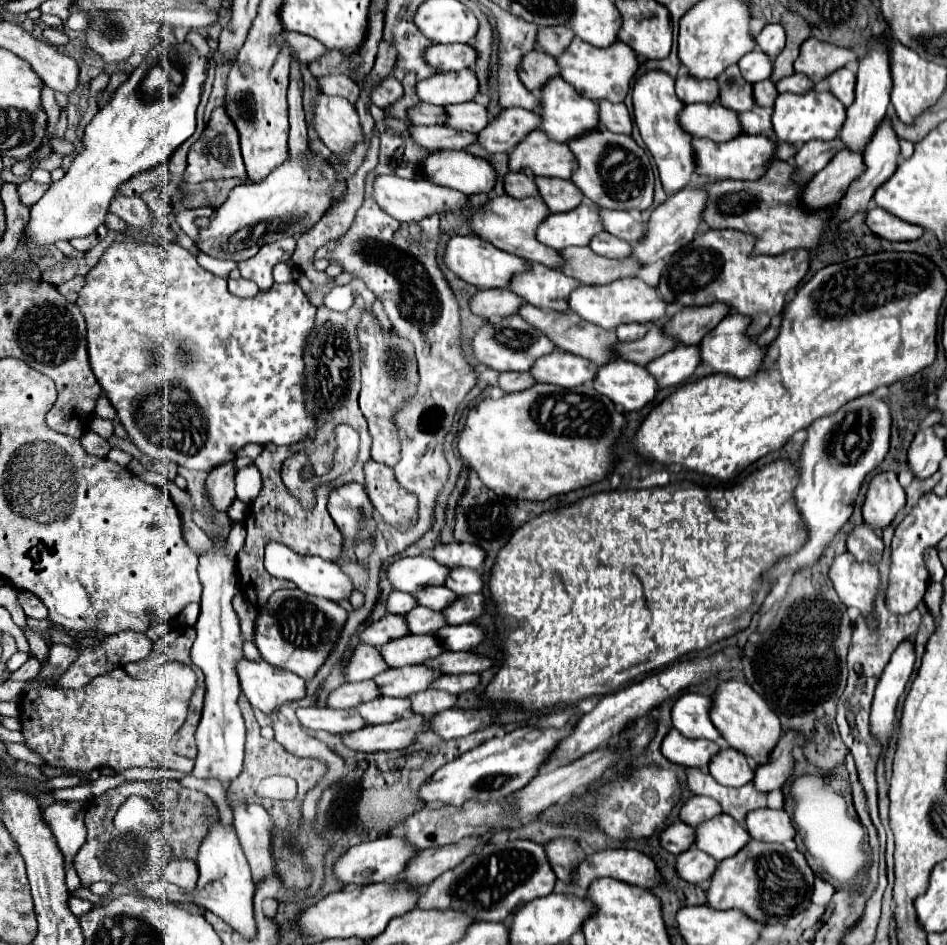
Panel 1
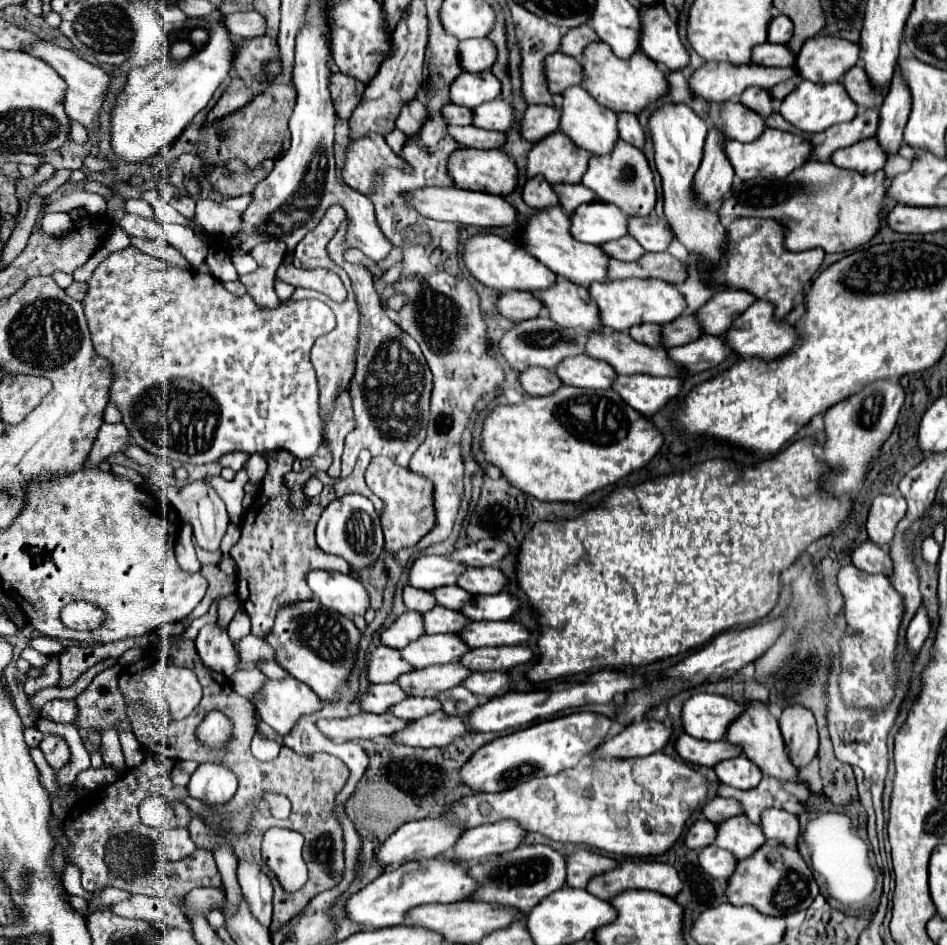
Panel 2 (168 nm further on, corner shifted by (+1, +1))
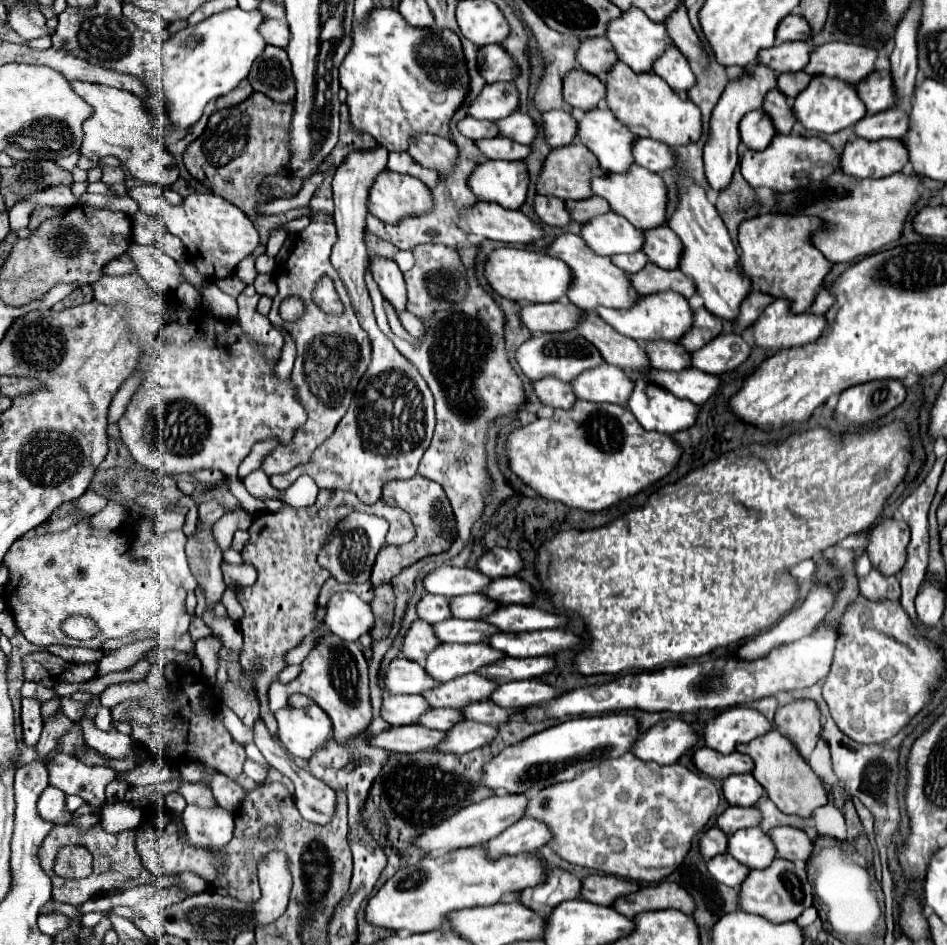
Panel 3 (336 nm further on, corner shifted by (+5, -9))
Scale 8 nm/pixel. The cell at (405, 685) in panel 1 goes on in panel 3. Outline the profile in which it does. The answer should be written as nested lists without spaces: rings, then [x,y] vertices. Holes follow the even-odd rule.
[[[468,674],[438,686],[438,690],[428,690],[424,698],[432,708],[464,708],[472,702],[488,700],[496,688],[496,682],[480,674]]]

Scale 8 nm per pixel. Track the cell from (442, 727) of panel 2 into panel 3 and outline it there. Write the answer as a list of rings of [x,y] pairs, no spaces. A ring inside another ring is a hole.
[[[464,720],[448,732],[446,740],[438,746],[438,750],[454,752],[454,754],[466,754],[466,752],[472,752],[480,746],[490,744],[496,738],[496,734],[498,734],[498,728],[494,728],[490,724]]]

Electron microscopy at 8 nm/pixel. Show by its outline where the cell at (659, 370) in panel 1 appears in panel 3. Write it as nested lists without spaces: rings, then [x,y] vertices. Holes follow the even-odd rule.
[[[722,332],[704,348],[692,352],[692,366],[706,374],[724,374],[738,368],[750,356],[748,342],[734,332]]]

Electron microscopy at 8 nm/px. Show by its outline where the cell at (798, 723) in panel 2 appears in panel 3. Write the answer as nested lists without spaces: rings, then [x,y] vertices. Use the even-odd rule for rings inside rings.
[[[792,700],[776,710],[776,728],[792,738],[798,752],[808,758],[820,738],[820,710],[814,700]]]

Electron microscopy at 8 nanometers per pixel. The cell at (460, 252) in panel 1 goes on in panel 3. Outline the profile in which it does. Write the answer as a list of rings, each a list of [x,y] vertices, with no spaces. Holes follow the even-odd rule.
[[[498,248],[490,254],[490,258],[486,262],[486,280],[500,296],[526,306],[526,304],[562,300],[566,296],[574,276],[572,276],[572,270],[564,262],[560,262],[544,252]]]

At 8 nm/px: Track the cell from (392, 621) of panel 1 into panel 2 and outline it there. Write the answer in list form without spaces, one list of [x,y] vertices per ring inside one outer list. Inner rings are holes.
[[[404,612],[402,616],[398,616],[390,628],[386,628],[380,634],[380,642],[384,646],[390,648],[404,648],[406,644],[410,644],[412,640],[420,638],[424,634],[424,622],[422,622],[422,614],[420,612]]]

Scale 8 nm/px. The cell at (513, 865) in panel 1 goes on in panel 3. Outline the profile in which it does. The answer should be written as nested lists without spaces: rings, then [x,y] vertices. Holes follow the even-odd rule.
[[[554,868],[554,870],[548,870],[546,874],[546,880],[550,880],[546,886],[538,886],[540,890],[544,890],[544,898],[536,898],[536,892],[538,888],[526,888],[520,896],[520,902],[526,904],[528,908],[534,908],[534,910],[542,910],[542,914],[550,914],[560,902],[564,900],[574,900],[578,898],[580,894],[580,888],[582,888],[582,880],[572,876],[570,872],[566,870],[560,870],[560,868]]]

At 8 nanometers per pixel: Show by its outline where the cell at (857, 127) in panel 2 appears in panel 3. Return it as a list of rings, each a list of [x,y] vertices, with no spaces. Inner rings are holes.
[[[890,108],[874,116],[864,116],[854,126],[854,134],[866,140],[904,138],[906,130],[910,130],[910,112],[900,108]]]

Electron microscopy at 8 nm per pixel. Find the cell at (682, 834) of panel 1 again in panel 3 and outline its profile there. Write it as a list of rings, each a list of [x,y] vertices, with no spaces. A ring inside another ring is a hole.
[[[710,828],[700,838],[700,854],[704,854],[706,860],[724,854],[728,850],[728,836],[720,828]]]

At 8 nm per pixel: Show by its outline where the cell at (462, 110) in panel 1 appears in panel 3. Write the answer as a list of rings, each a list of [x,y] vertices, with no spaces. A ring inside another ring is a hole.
[[[520,110],[504,120],[498,120],[496,126],[500,130],[500,136],[512,138],[514,142],[520,142],[520,144],[534,144],[536,134],[538,134],[538,126],[532,120],[532,116]]]

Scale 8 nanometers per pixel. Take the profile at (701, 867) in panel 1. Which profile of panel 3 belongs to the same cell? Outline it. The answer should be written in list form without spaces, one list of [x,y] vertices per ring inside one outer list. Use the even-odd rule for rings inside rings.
[[[722,854],[722,856],[714,856],[712,860],[708,860],[708,872],[718,882],[724,882],[726,886],[738,888],[744,882],[744,878],[750,874],[750,868],[742,866],[730,854]]]

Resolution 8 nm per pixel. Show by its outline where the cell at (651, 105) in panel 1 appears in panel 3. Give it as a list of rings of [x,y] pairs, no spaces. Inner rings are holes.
[[[680,178],[680,190],[680,204],[668,222],[668,226],[680,236],[684,244],[680,270],[696,282],[696,290],[704,298],[704,306],[712,314],[726,322],[736,322],[740,314],[740,304],[746,298],[746,294],[750,294],[752,282],[738,266],[736,248],[716,208],[708,202],[706,192],[688,178]]]

